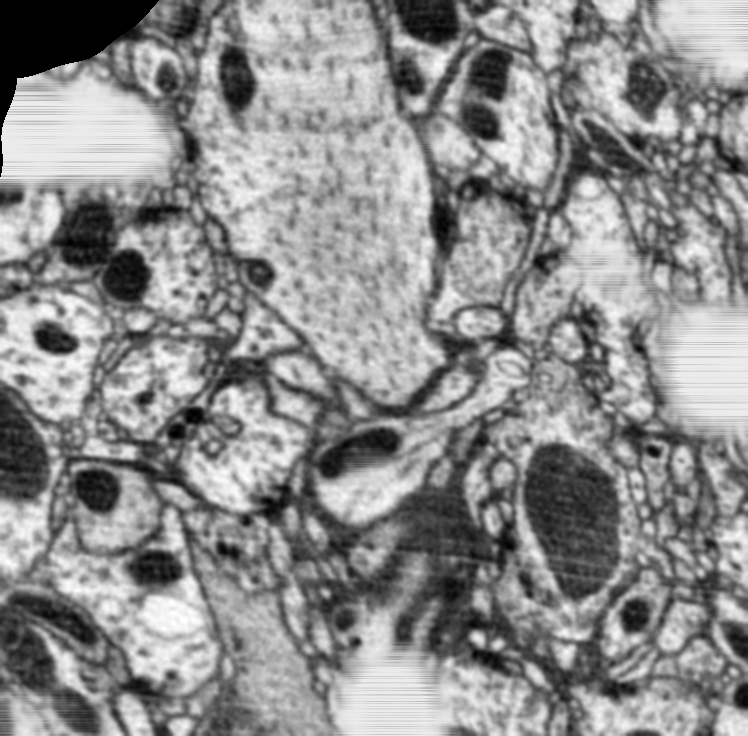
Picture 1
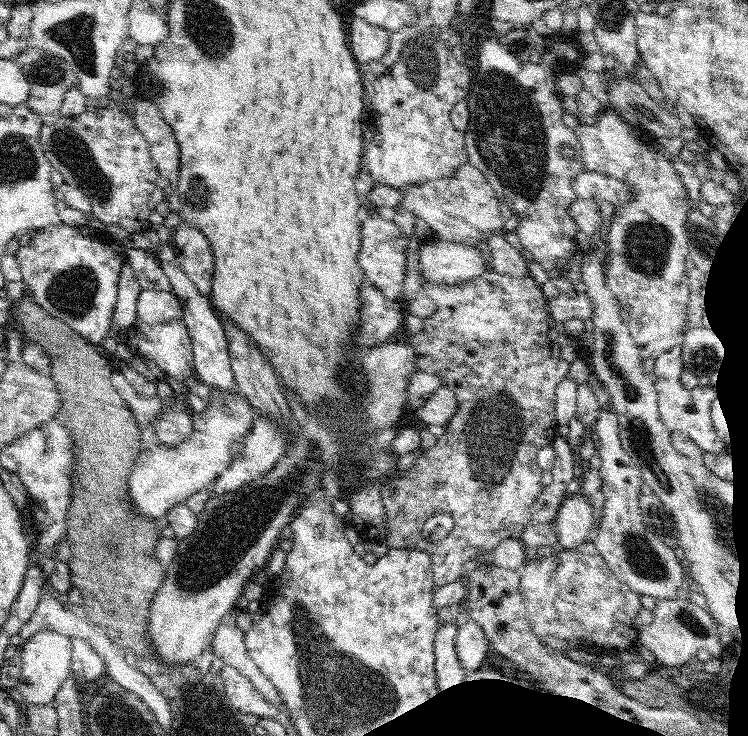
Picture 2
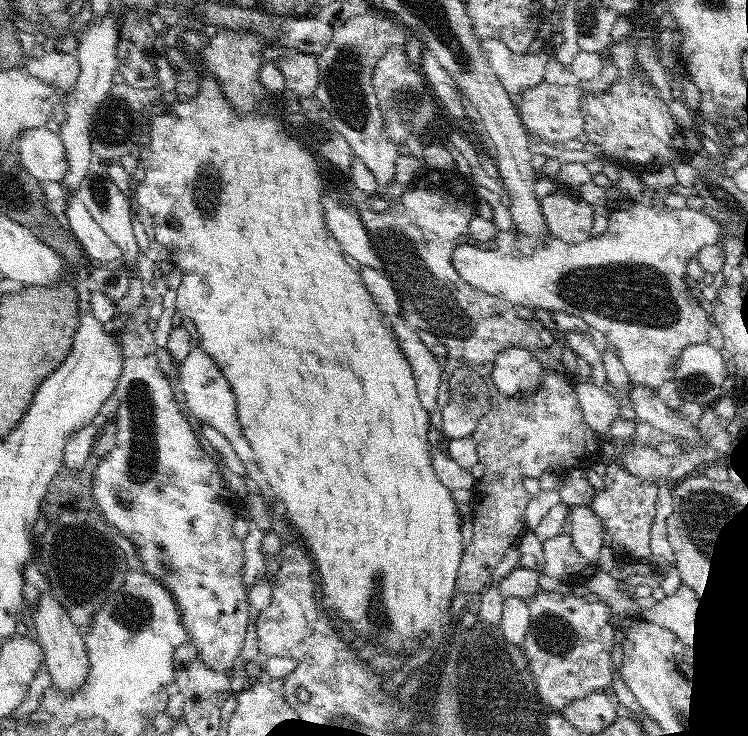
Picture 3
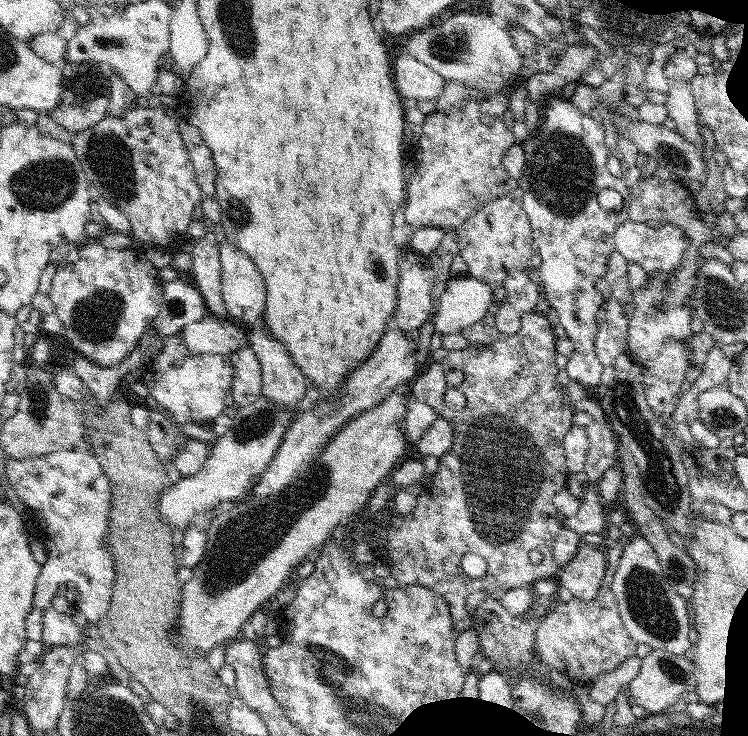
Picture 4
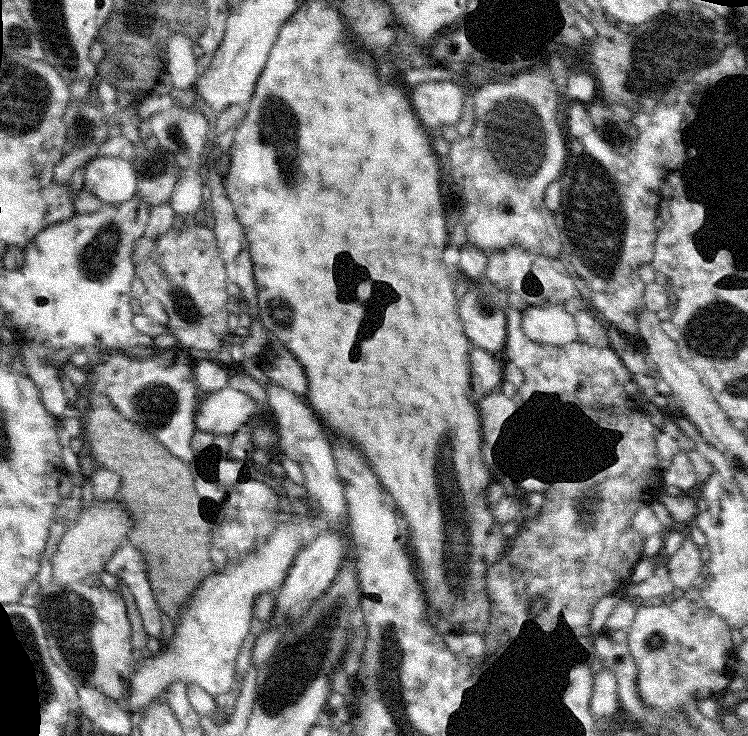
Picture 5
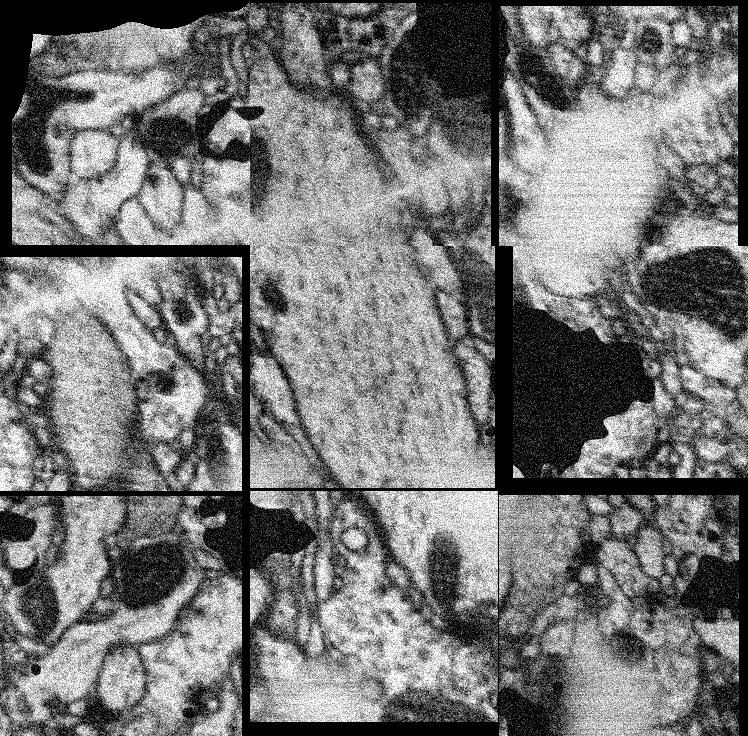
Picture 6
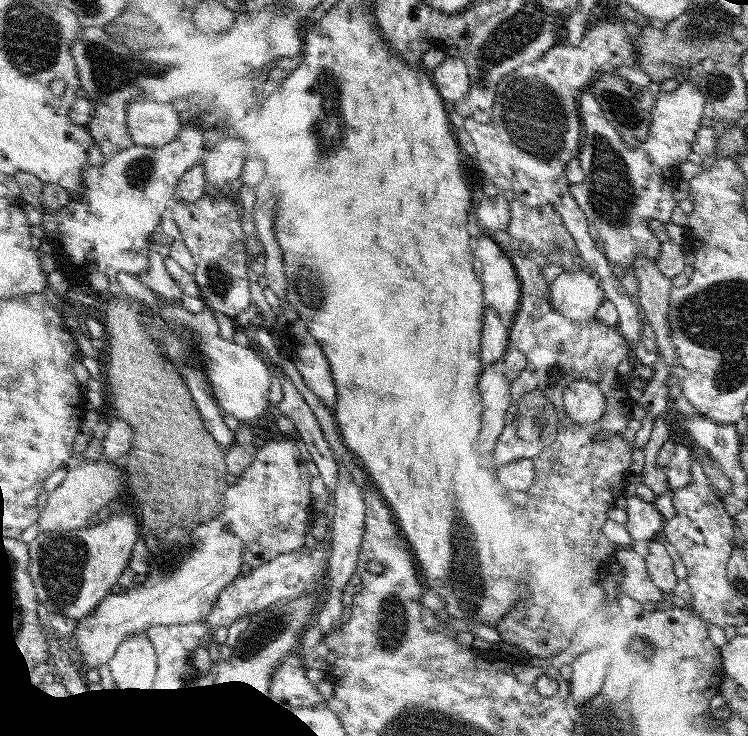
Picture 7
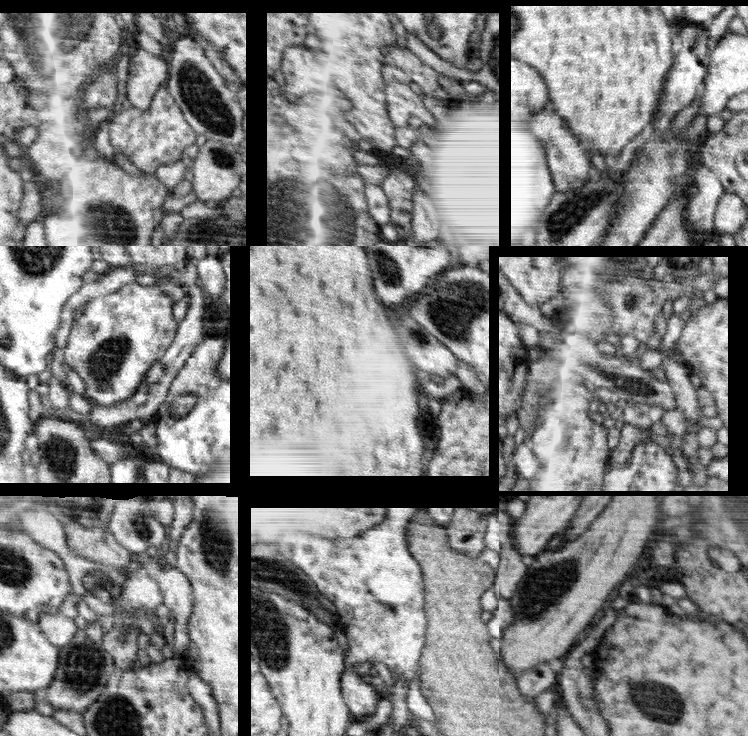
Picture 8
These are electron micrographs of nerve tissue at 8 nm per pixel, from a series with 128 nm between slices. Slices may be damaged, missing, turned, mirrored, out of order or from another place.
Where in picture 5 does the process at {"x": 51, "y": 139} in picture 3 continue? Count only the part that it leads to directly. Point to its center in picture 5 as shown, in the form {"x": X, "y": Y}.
{"x": 116, "y": 180}

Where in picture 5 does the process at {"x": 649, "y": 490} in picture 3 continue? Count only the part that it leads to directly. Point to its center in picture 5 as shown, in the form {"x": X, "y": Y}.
{"x": 732, "y": 526}

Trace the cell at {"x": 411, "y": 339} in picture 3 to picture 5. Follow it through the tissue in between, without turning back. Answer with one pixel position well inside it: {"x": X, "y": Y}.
{"x": 499, "y": 414}

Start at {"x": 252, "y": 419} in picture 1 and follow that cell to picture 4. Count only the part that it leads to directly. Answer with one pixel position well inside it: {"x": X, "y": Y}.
{"x": 196, "y": 389}

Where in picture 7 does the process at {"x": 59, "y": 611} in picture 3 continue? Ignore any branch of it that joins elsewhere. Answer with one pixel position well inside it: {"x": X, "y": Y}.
{"x": 136, "y": 668}

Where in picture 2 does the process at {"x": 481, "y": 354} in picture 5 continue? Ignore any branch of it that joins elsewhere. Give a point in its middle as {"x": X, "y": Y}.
{"x": 384, "y": 314}

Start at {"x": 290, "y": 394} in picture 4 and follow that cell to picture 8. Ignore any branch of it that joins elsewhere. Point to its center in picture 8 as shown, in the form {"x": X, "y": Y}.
{"x": 570, "y": 167}

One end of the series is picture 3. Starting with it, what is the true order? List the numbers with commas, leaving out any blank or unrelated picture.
3, 6, 7, 5, 2, 4, 8, 1

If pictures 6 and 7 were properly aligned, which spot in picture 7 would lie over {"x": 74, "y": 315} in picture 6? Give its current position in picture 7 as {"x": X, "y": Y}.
{"x": 120, "y": 282}

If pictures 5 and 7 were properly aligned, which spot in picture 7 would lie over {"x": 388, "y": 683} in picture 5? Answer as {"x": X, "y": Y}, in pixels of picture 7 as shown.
{"x": 388, "y": 642}

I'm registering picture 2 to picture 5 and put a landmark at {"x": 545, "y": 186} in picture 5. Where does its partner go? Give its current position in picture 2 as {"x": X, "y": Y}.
{"x": 450, "y": 105}

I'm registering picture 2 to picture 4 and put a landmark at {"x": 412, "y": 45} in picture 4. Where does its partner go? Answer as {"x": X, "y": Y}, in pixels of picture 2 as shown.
{"x": 370, "y": 12}

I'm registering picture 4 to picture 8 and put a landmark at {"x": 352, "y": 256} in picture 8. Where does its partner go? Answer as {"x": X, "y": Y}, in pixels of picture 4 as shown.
{"x": 366, "y": 0}

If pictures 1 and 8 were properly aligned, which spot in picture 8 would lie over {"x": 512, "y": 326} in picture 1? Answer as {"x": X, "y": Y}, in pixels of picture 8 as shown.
{"x": 737, "y": 13}

